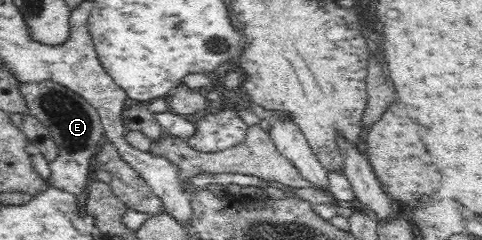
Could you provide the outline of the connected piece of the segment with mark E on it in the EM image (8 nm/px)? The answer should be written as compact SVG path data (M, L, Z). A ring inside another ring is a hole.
M44 79L44 81L17 80L17 83L18 91L20 91L20 95L28 105L29 113L36 116L46 126L49 135L52 136L52 140L56 142L56 157L48 163L51 171L48 180L58 189L66 189L76 195L82 193L86 183L88 183L92 156L96 151L96 147L104 141L104 128L100 123L99 113L81 95L51 79Z

